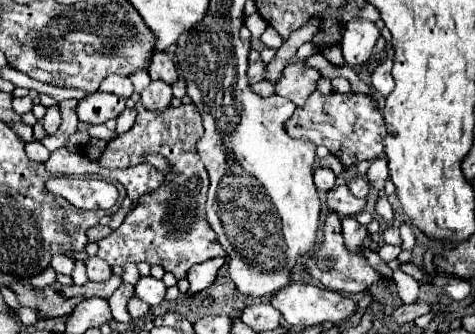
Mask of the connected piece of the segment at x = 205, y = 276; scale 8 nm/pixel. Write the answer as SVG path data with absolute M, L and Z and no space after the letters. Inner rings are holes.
M215 257L207 263L199 263L199 265L193 265L189 271L187 271L187 281L191 283L189 287L189 293L197 293L197 291L203 291L205 287L209 287L213 283L213 279L217 277L217 271L221 269L221 265L225 263L223 257Z

